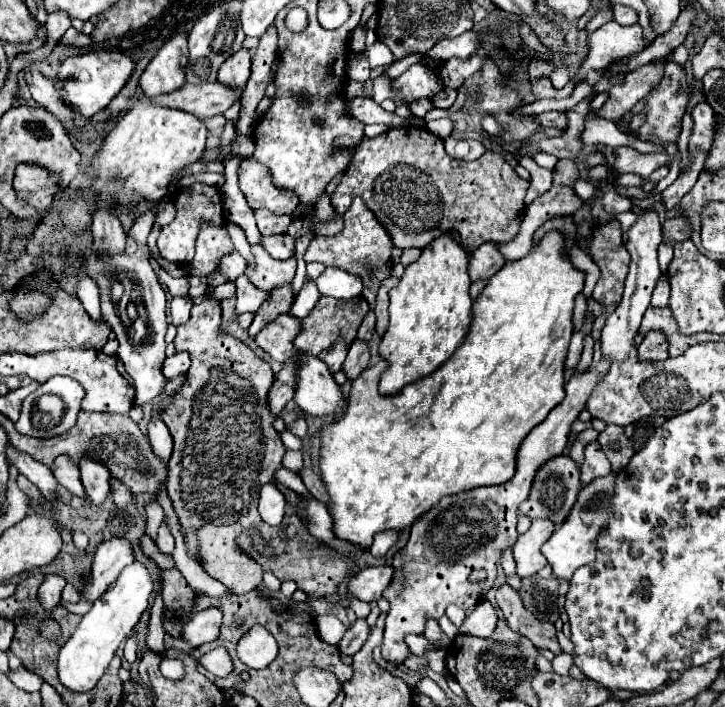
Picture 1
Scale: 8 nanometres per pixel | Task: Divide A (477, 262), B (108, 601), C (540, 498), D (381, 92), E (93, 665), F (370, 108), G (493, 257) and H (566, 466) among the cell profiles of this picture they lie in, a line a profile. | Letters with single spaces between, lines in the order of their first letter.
A G
B E
C H
D
F

